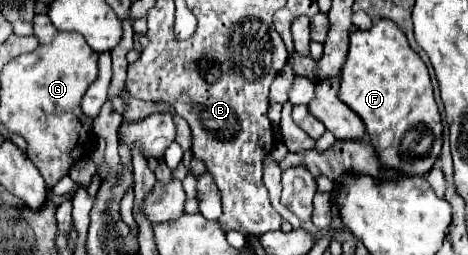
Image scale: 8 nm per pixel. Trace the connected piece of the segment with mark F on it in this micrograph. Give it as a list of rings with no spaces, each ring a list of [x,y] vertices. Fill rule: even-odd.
[[[377,20],[369,30],[351,34],[349,54],[341,68],[339,98],[363,120],[385,170],[395,170],[399,176],[423,176],[433,168],[441,154],[443,124],[427,66],[411,50],[397,24]],[[387,132],[391,136],[389,144],[383,142]]]

